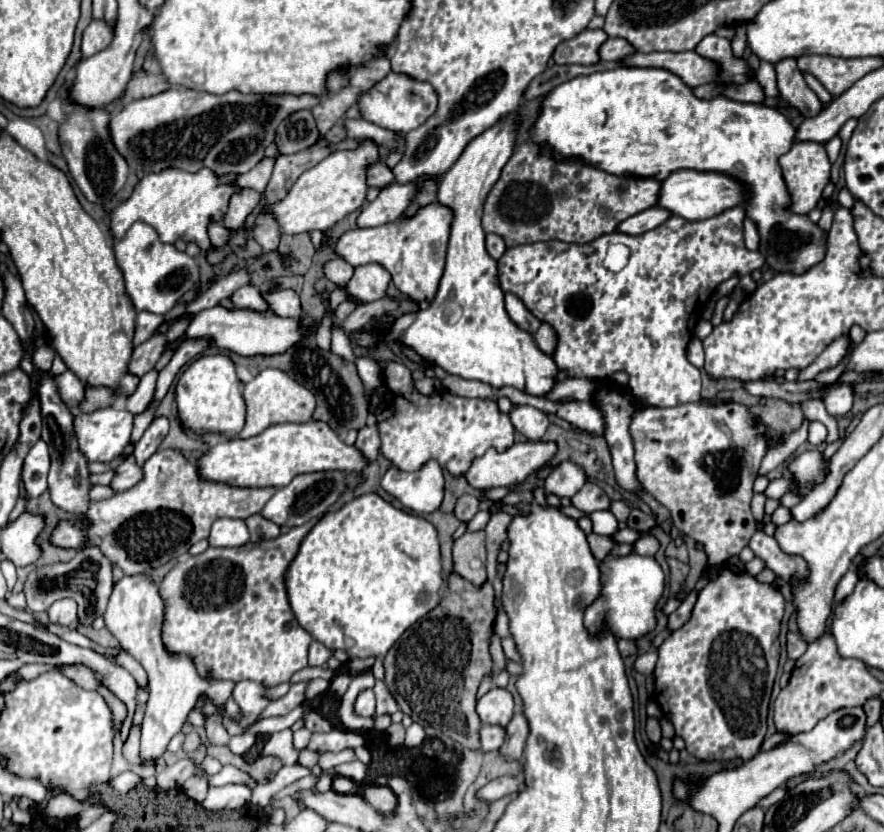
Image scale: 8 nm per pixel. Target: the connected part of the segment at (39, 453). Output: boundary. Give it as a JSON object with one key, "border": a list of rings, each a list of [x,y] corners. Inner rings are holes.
{"border":[[[40,439],[26,455],[24,459],[24,469],[22,469],[22,483],[26,497],[38,497],[48,489],[46,477],[50,469],[50,453],[48,445]]]}

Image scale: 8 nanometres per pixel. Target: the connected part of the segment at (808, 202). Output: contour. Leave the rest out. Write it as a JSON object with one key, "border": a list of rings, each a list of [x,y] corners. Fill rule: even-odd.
{"border":[[[802,141],[802,143],[794,143],[792,149],[780,157],[780,167],[782,167],[782,175],[784,181],[788,185],[788,191],[792,195],[792,209],[796,213],[810,213],[820,197],[822,191],[826,187],[826,183],[830,181],[830,161],[826,155],[826,149],[822,143],[812,143],[812,141]]]}

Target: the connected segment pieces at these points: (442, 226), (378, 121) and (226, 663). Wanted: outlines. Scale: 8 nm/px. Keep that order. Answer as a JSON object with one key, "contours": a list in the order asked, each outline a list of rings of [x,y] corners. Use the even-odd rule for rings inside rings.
{"contours":[[[[432,203],[430,207],[422,207],[418,215],[406,219],[400,217],[394,223],[372,227],[372,229],[352,229],[346,231],[334,245],[334,255],[350,263],[352,267],[360,267],[366,263],[380,263],[392,273],[394,285],[408,295],[412,301],[432,301],[436,297],[442,271],[444,271],[444,251],[450,227],[450,211],[446,207],[438,207]]],[[[390,71],[382,81],[378,81],[368,91],[364,91],[356,101],[356,107],[360,109],[362,119],[374,125],[380,125],[384,129],[390,129],[390,131],[400,131],[400,133],[420,127],[434,113],[436,105],[438,105],[438,99],[430,83],[418,81],[410,75],[396,73],[396,71]]],[[[320,517],[310,519],[308,523],[290,529],[278,539],[264,539],[262,543],[246,543],[242,547],[208,547],[200,555],[188,555],[186,561],[178,561],[166,577],[160,581],[160,597],[164,601],[164,623],[162,623],[162,641],[168,653],[188,655],[202,679],[208,675],[212,679],[230,679],[238,681],[258,681],[266,687],[280,685],[290,681],[292,673],[307,666],[306,655],[312,643],[312,635],[304,631],[290,609],[284,575],[288,565],[296,557],[300,543],[308,531],[320,521]]]]}

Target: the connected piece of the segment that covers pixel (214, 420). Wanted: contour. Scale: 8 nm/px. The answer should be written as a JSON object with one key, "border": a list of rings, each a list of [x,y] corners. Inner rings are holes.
{"border":[[[218,353],[202,355],[192,361],[176,383],[176,405],[182,423],[194,433],[220,433],[228,439],[234,439],[244,427],[246,405],[242,399],[242,383],[236,377],[232,359],[228,355]]]}

